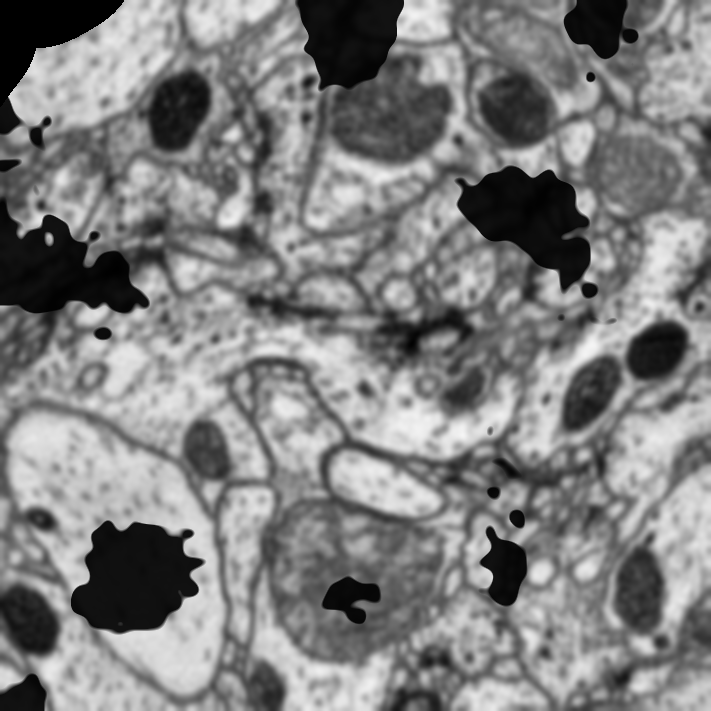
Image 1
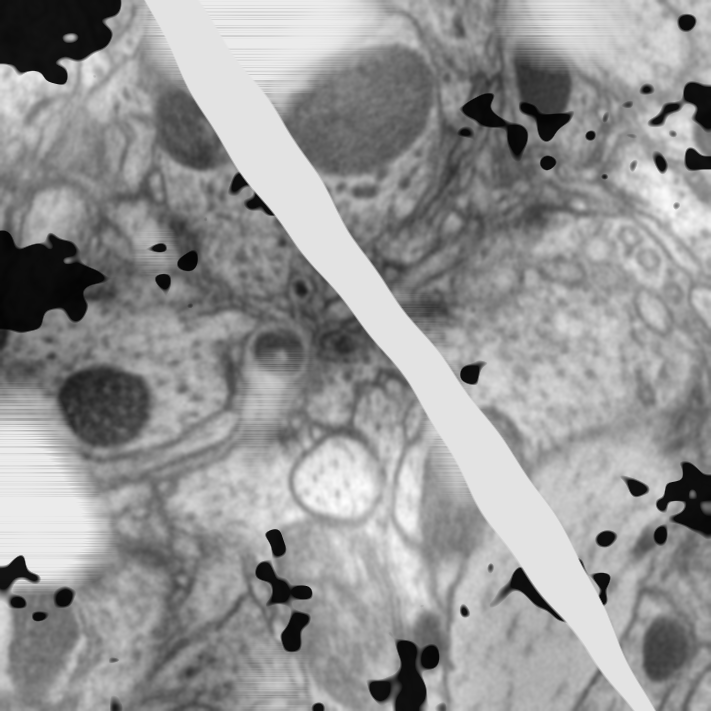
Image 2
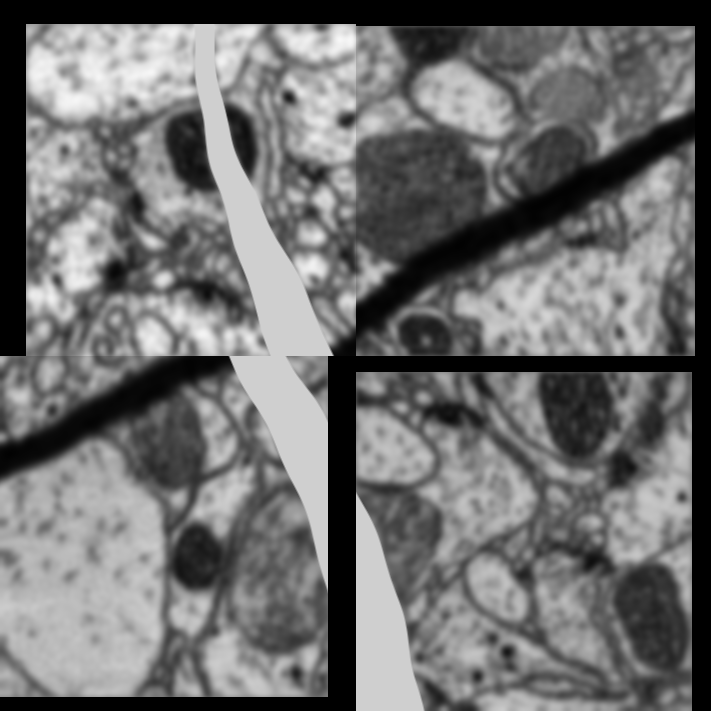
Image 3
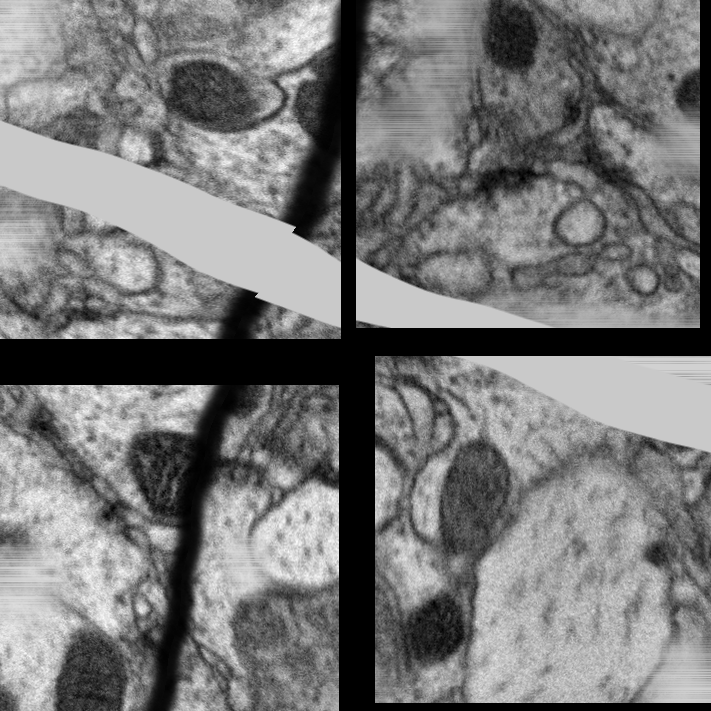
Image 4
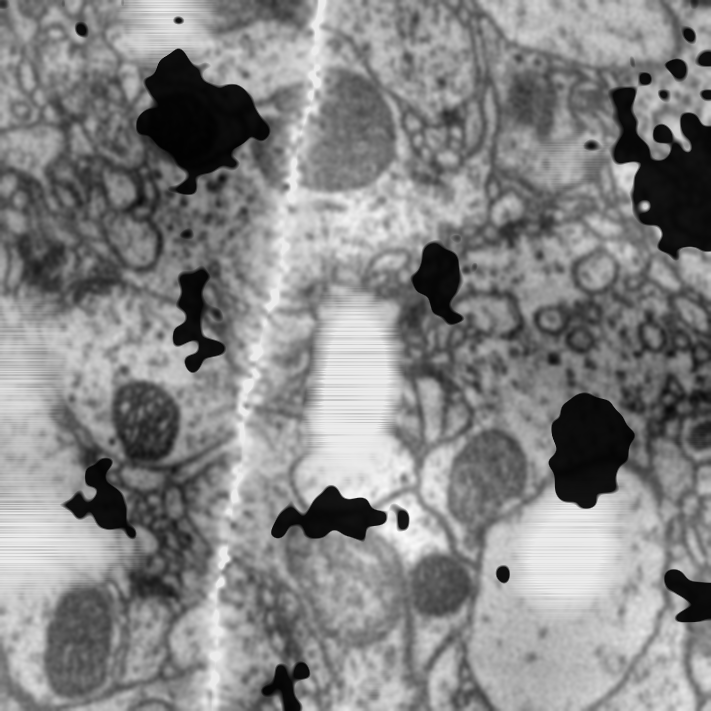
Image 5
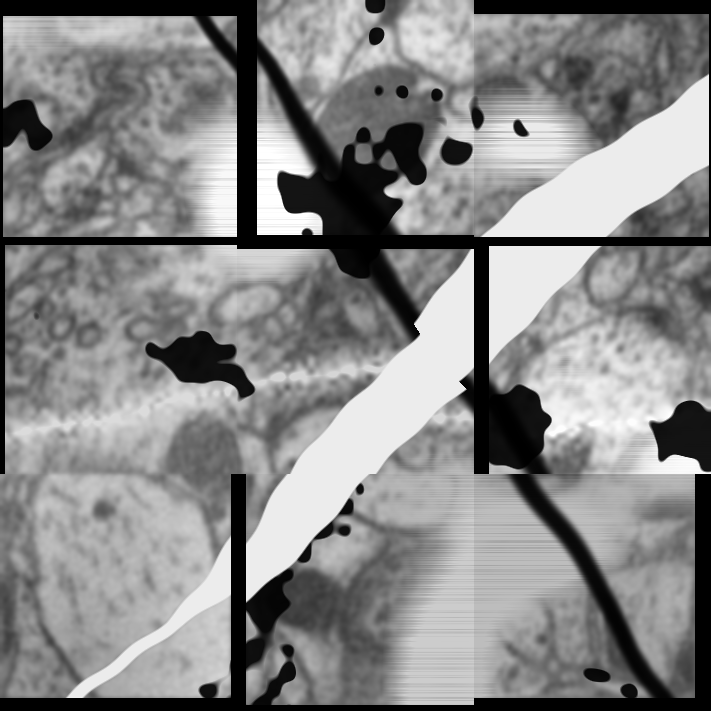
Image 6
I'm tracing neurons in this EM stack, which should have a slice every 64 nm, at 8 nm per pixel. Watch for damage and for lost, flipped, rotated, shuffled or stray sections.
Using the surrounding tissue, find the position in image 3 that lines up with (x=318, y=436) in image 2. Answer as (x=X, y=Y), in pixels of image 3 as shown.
(x=401, y=411)

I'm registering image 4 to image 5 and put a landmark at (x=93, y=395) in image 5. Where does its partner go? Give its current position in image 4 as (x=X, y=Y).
(x=112, y=449)

